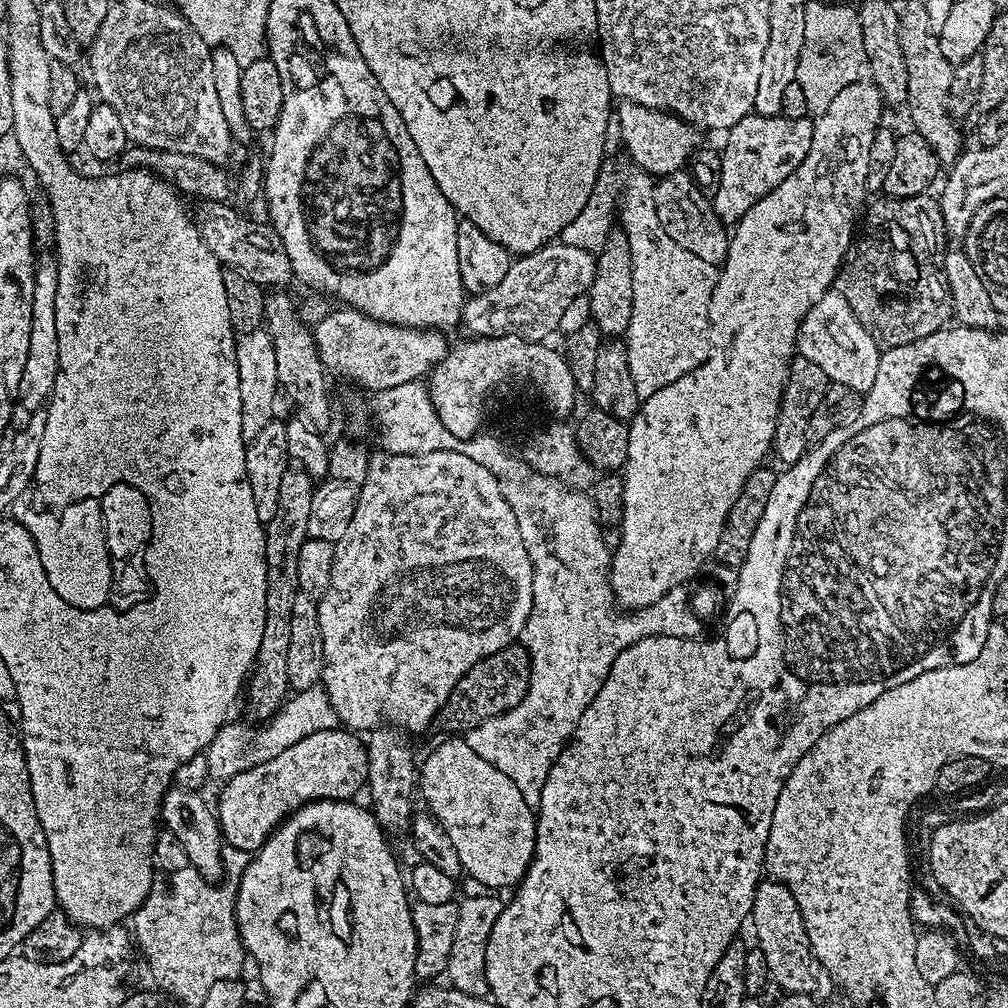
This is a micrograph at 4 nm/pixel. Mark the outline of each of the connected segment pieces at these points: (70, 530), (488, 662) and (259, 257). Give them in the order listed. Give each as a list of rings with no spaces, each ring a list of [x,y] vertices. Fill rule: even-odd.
[[[97,497],[65,505],[59,512],[22,506],[17,521],[30,533],[47,580],[63,601],[76,609],[94,610],[109,603],[113,591],[112,558],[107,547],[101,504]]]
[[[518,642],[507,648],[498,650],[470,666],[462,678],[450,690],[446,702],[436,712],[435,727],[440,727],[444,734],[466,734],[474,730],[482,722],[494,718],[498,714],[506,714],[522,698],[530,682],[530,664],[528,652]]]
[[[204,202],[199,206],[201,208],[198,214],[196,213],[196,218],[201,229],[203,242],[210,252],[220,260],[223,267],[243,273],[263,288],[282,288],[286,286],[284,284],[293,281],[289,255],[286,254],[286,248],[282,245],[282,240],[271,223],[258,224],[246,218],[245,213],[226,202]]]

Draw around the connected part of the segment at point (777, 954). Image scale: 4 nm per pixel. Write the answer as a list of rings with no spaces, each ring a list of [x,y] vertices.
[[[771,878],[761,879],[754,894],[750,924],[751,927],[756,927],[755,943],[766,958],[773,985],[777,984],[778,987],[784,988],[780,990],[794,996],[811,996],[817,1002],[823,1002],[834,992],[832,975],[824,969],[822,962],[818,962],[810,946],[810,938],[806,934],[806,926],[798,910],[798,902],[794,902],[794,894],[786,885]]]

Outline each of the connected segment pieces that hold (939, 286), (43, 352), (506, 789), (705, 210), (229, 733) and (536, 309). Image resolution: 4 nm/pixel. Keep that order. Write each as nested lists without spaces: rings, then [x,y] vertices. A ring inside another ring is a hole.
[[[925,194],[883,198],[877,204],[869,203],[862,216],[862,227],[836,273],[835,291],[850,302],[850,310],[854,310],[858,322],[881,349],[918,342],[953,319],[952,296],[944,275],[946,233],[939,203],[930,197]],[[902,224],[922,228],[926,238],[904,240]]]
[[[41,255],[36,265],[29,353],[16,395],[19,407],[24,407],[25,413],[28,414],[41,411],[47,405],[58,374],[58,325],[55,321],[56,265],[51,255]]]
[[[444,738],[444,741],[425,758],[424,764],[419,765],[418,768],[418,796],[424,799],[423,806],[429,813],[431,813],[434,820],[437,820],[442,830],[446,832],[450,841],[452,841],[454,849],[458,852],[463,871],[469,876],[472,875],[478,883],[481,884],[481,889],[484,890],[500,890],[496,888],[508,888],[508,890],[515,889],[516,885],[520,883],[520,879],[526,874],[526,870],[532,861],[534,854],[534,842],[536,841],[536,816],[534,810],[530,806],[526,806],[526,798],[522,794],[522,790],[518,790],[518,786],[514,786],[514,782],[510,782],[510,778],[506,778],[506,774],[502,774],[502,770],[498,770],[494,766],[490,766],[490,762],[486,762],[486,758],[482,758],[479,754],[474,754],[474,750],[470,750],[467,739],[464,738]]]
[[[688,170],[672,172],[668,176],[659,177],[654,187],[654,210],[658,212],[658,222],[662,222],[662,230],[674,238],[682,250],[690,250],[702,262],[710,262],[717,266],[723,265],[728,253],[729,233],[725,225],[712,209],[712,201],[706,195],[705,189],[699,187]]]
[[[320,684],[293,693],[270,721],[256,727],[259,728],[258,730],[243,728],[240,724],[232,723],[226,722],[214,736],[210,746],[204,751],[207,758],[208,775],[213,781],[225,782],[246,769],[279,756],[281,752],[302,738],[306,738],[307,735],[317,733],[318,730],[337,728],[340,724],[337,712],[330,705],[329,696],[323,685]]]
[[[549,242],[536,252],[529,252],[513,259],[506,270],[506,278],[485,292],[469,295],[464,302],[463,327],[468,327],[473,337],[477,336],[521,336],[523,340],[543,341],[553,331],[559,329],[562,310],[579,296],[585,295],[594,282],[596,269],[595,255],[588,248],[566,246],[559,242]]]

